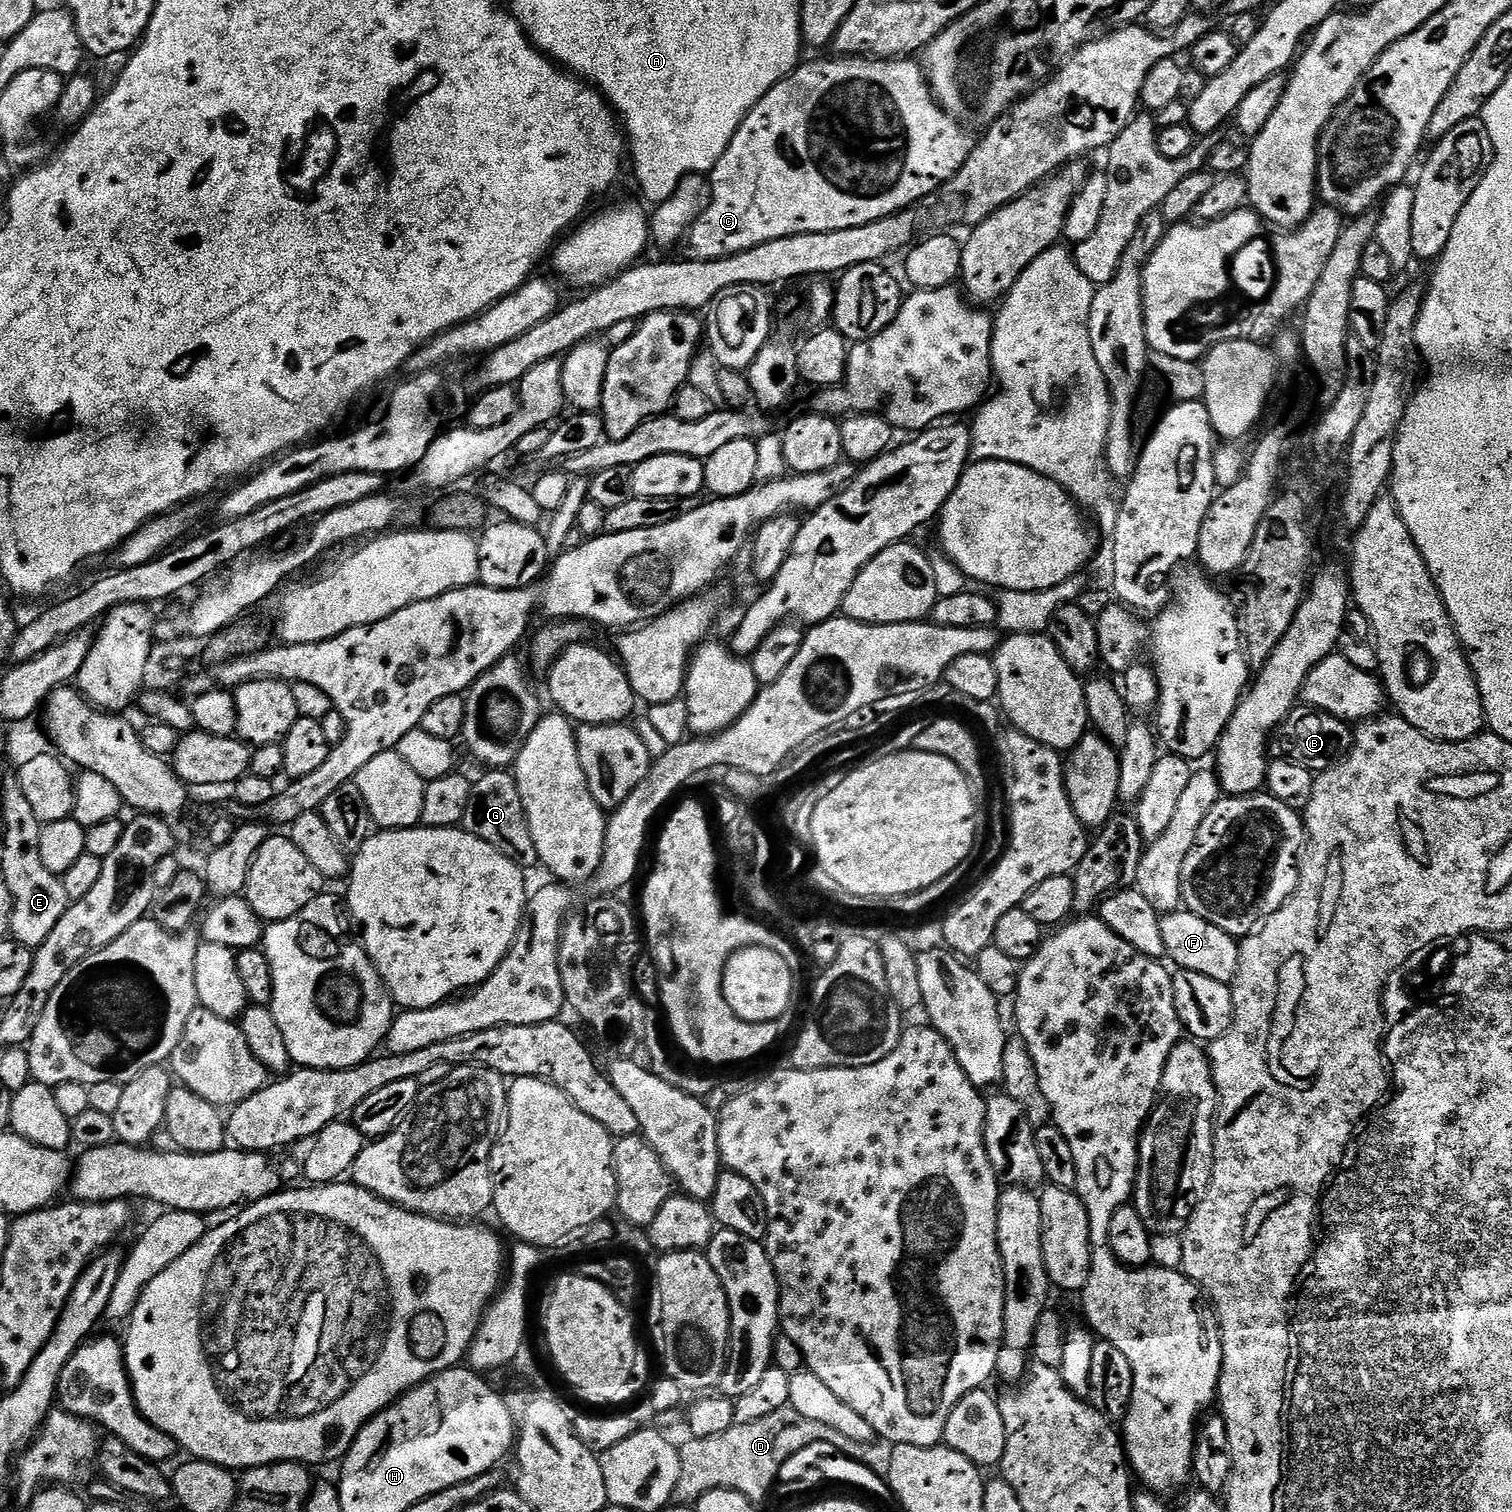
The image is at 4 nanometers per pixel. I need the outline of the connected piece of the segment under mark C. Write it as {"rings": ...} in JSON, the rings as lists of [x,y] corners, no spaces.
{"rings":[[[837,55],[835,59],[812,60],[809,64],[801,63],[787,78],[778,81],[746,114],[730,146],[726,146],[726,154],[722,154],[720,161],[712,167],[710,173],[712,193],[710,191],[707,193],[706,203],[701,208],[700,215],[687,231],[687,255],[691,259],[721,260],[750,250],[762,242],[770,242],[774,238],[786,238],[794,234],[822,234],[866,226],[875,220],[911,209],[916,206],[912,204],[926,199],[935,188],[936,191],[943,189],[944,185],[962,170],[966,158],[974,147],[974,136],[971,136],[973,133],[936,103],[932,89],[926,83],[924,69],[917,61],[915,64],[915,59],[841,55]]]}

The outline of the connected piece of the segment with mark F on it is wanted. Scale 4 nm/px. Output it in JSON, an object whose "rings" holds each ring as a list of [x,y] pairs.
{"rings":[[[1187,910],[1163,913],[1160,929],[1167,959],[1172,959],[1177,969],[1194,970],[1198,974],[1206,974],[1206,978],[1214,978],[1218,982],[1231,985],[1240,965],[1237,937],[1218,930],[1218,926],[1206,922],[1206,918],[1198,918],[1198,914]]]}

